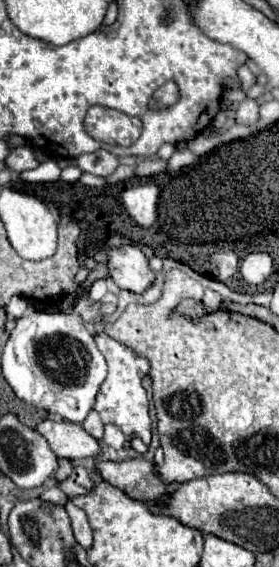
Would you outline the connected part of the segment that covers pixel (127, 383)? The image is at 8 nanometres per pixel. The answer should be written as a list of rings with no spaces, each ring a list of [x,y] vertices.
[[[99,334],[95,338],[97,348],[101,350],[101,354],[107,360],[109,372],[105,382],[99,388],[97,394],[97,402],[95,402],[95,410],[99,412],[103,424],[115,424],[123,430],[123,434],[129,438],[131,434],[137,434],[145,444],[149,444],[151,440],[151,418],[149,418],[149,402],[147,402],[147,394],[145,388],[141,386],[141,378],[147,376],[149,364],[143,358],[137,358],[127,346],[119,344],[117,340],[109,338],[107,334]]]

